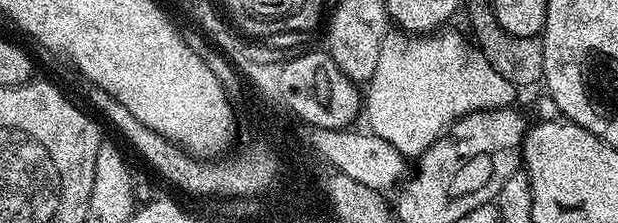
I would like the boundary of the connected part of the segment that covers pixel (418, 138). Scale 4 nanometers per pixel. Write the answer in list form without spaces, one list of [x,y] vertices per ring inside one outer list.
[[[441,29],[436,33],[422,34],[420,37],[414,37],[409,33],[386,34],[383,45],[379,49],[379,61],[375,65],[375,73],[370,77],[367,90],[364,92],[363,119],[369,122],[369,125],[367,125],[368,130],[373,132],[375,137],[381,137],[388,144],[393,145],[395,149],[399,150],[406,157],[419,157],[440,135],[444,135],[457,120],[465,115],[470,115],[473,111],[493,111],[496,107],[513,107],[515,103],[513,98],[519,95],[518,88],[514,87],[511,81],[507,81],[507,77],[499,77],[499,73],[495,73],[495,69],[491,69],[491,65],[485,60],[485,56],[481,54],[476,46],[470,45],[470,47],[465,47],[464,37],[457,31],[449,30]]]

